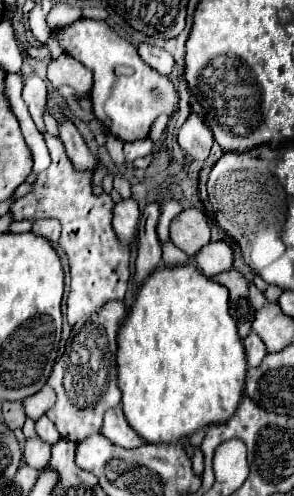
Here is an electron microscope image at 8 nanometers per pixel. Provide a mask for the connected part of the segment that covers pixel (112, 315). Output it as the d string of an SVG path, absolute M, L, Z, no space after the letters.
M119 301L107 303L99 313L85 321L79 321L69 335L63 357L55 363L47 385L57 393L55 405L47 411L47 417L55 423L59 435L69 441L83 441L91 433L101 431L103 413L121 403L121 391L117 385L117 333L125 319L125 305Z

